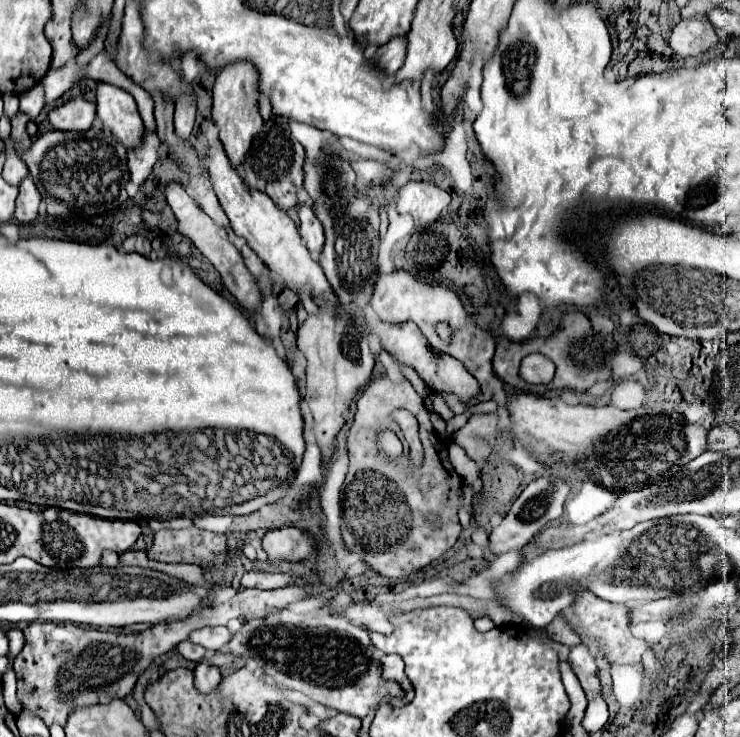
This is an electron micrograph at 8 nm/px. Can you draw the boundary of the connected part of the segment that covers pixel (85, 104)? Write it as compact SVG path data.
M78 95L48 113L50 125L58 131L86 131L96 117L96 103Z

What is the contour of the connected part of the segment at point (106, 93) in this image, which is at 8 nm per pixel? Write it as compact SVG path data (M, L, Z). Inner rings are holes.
M100 81L96 87L96 103L104 127L108 127L128 149L136 147L142 139L144 125L134 97L116 85Z

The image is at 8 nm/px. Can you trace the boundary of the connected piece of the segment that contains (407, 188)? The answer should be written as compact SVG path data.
M406 183L398 193L398 213L410 213L418 227L434 223L448 207L450 195L432 183Z

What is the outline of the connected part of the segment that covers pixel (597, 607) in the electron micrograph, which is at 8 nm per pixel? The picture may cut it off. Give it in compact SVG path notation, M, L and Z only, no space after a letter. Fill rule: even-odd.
M582 591L570 605L568 613L564 615L566 623L580 635L582 639L588 639L594 643L608 665L638 665L642 663L642 653L650 647L644 639L636 639L630 631L630 609L626 605L612 605L610 601L604 601L596 597L592 591Z

